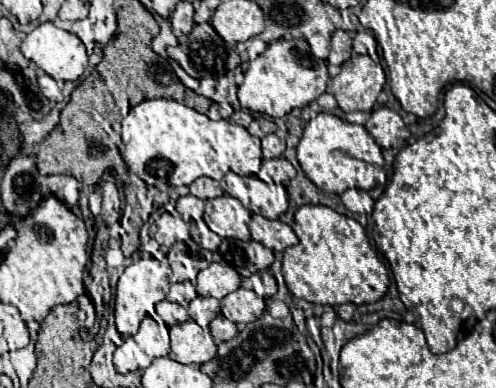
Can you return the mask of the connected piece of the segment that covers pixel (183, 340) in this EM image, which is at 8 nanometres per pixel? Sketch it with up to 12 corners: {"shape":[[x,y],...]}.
{"shape":[[194,320],[172,326],[172,358],[200,366],[216,356]]}

